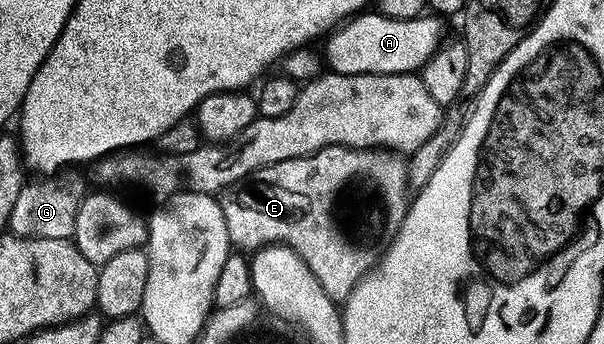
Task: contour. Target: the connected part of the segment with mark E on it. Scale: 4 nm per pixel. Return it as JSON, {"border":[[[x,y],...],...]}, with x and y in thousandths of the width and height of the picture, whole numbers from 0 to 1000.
{"border":[[[535,427],[531,439],[522,439],[517,451],[493,456],[480,468],[467,468],[465,474],[427,491],[421,506],[411,509],[406,520],[397,520],[394,529],[382,532],[379,544],[371,547],[369,555],[363,558],[361,581],[366,608],[373,619],[374,654],[377,657],[377,701],[386,721],[422,735],[430,721],[445,712],[483,718],[503,750],[507,770],[513,770],[520,805],[526,805],[533,840],[540,840],[540,852],[546,866],[568,875],[596,826],[598,811],[629,762],[642,709],[662,674],[662,657],[679,599],[675,477],[667,448],[627,427]]]}

